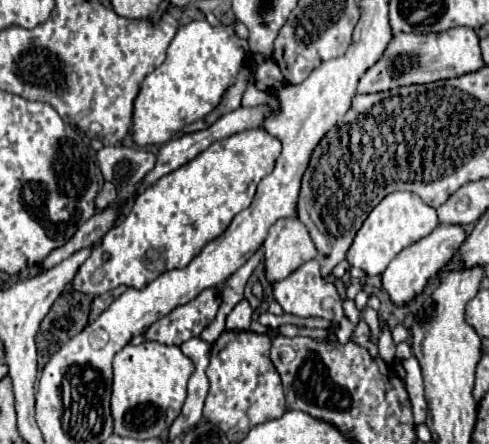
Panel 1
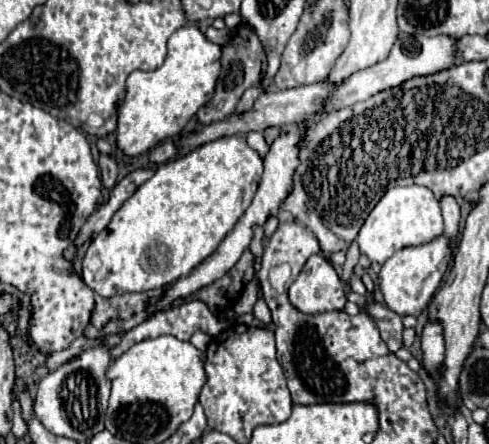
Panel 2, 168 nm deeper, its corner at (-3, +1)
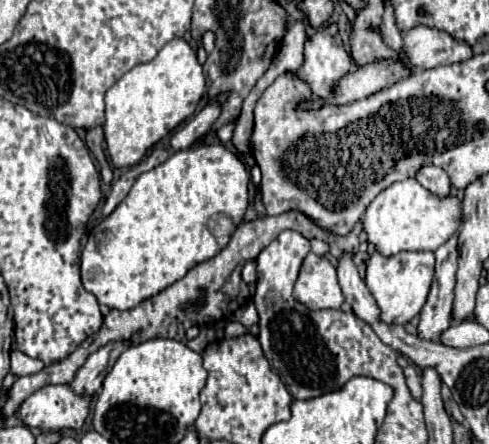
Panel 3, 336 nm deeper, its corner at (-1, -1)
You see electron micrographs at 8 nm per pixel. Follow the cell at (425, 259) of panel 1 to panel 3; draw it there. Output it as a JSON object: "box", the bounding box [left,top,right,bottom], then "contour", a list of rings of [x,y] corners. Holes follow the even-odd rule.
{"box":[365,252,435,324],"contour":[[[375,252],[367,264],[365,284],[381,308],[381,320],[385,324],[391,324],[391,322],[393,324],[407,324],[413,316],[417,316],[427,300],[427,294],[429,294],[429,288],[433,282],[433,272],[435,272],[435,254],[433,252],[399,252],[389,258]]]}

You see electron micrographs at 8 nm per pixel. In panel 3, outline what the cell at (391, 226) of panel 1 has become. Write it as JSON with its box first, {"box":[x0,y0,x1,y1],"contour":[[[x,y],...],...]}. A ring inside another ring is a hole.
{"box":[363,178,461,256],"contour":[[[415,178],[395,182],[383,190],[363,216],[363,230],[367,232],[367,242],[383,256],[399,254],[401,250],[437,250],[451,234],[459,230],[461,222],[461,202],[453,196],[437,198],[427,188],[423,188]]]}

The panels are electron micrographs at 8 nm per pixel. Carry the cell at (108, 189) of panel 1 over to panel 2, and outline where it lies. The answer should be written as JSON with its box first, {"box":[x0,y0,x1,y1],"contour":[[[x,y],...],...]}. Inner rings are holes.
{"box":[99,154,117,190],"contour":[[[101,154],[99,168],[101,168],[103,186],[111,190],[115,186],[115,182],[117,182],[117,162],[115,162],[115,158],[111,154]]]}

